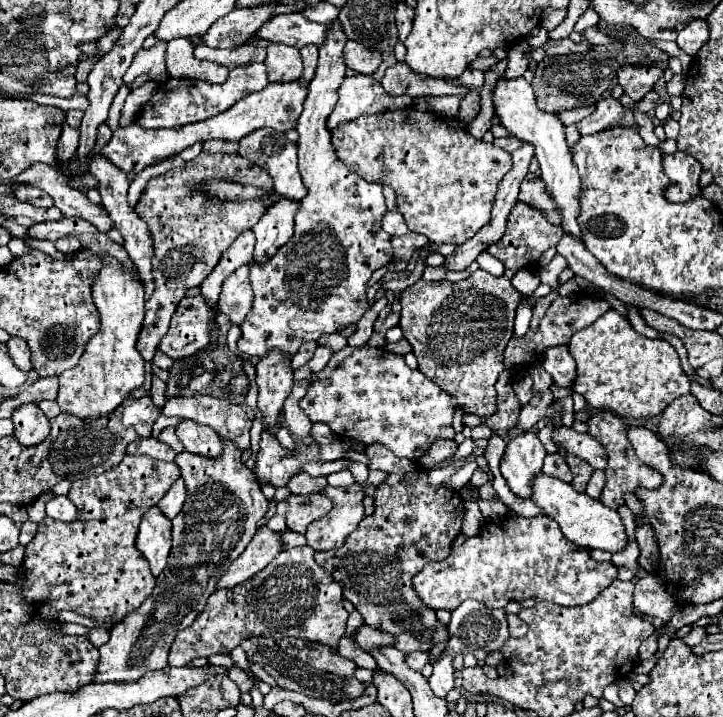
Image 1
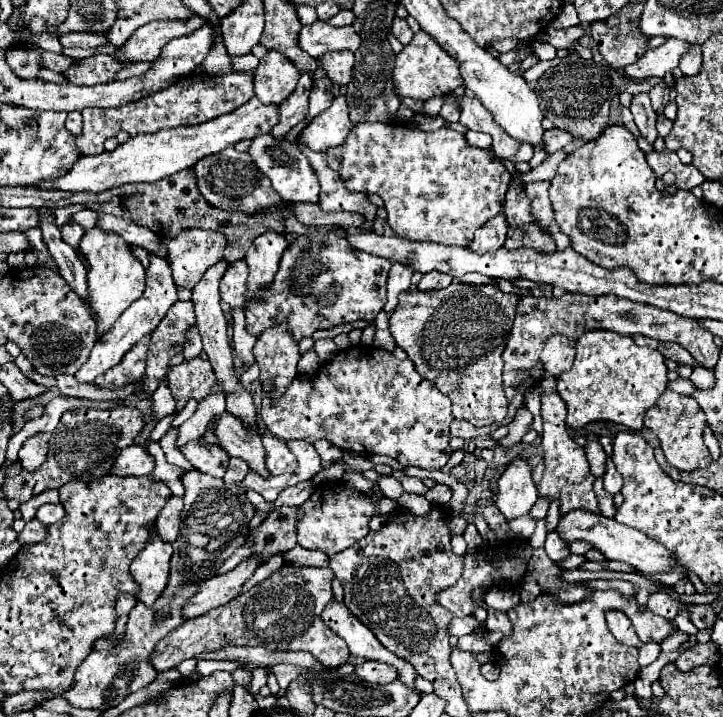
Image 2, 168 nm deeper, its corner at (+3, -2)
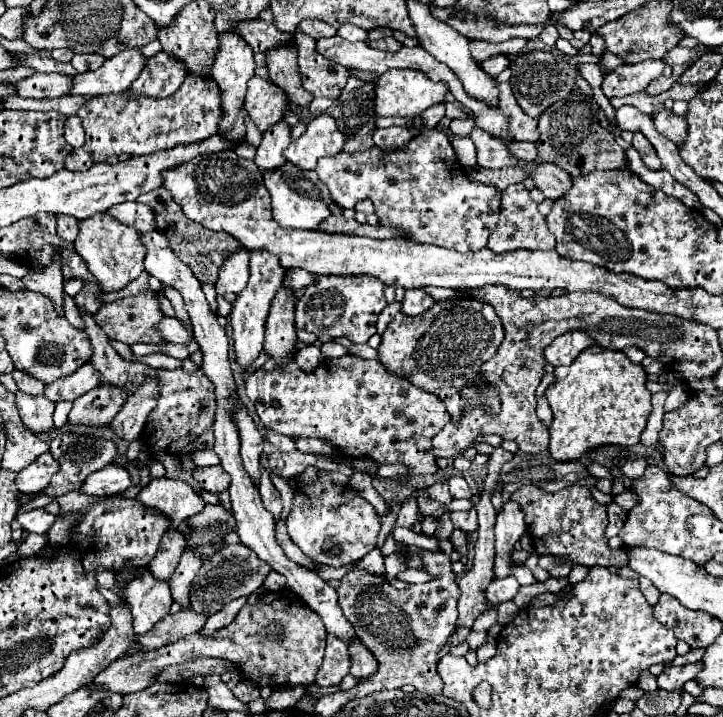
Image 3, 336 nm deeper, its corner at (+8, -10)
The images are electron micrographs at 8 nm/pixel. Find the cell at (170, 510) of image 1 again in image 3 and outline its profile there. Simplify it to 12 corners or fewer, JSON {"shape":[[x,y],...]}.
{"shape":[[178,530],[162,536],[158,554],[148,564],[156,578],[168,580],[184,552]]}

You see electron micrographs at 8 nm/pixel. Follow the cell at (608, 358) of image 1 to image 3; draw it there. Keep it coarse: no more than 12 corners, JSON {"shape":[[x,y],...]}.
{"shape":[[598,344],[554,370],[550,452],[634,446],[648,374]]}

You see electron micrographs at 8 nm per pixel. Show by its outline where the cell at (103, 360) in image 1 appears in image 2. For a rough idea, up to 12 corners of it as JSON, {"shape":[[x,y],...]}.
{"shape":[[115,232],[79,248],[101,336],[145,288],[145,268]]}

